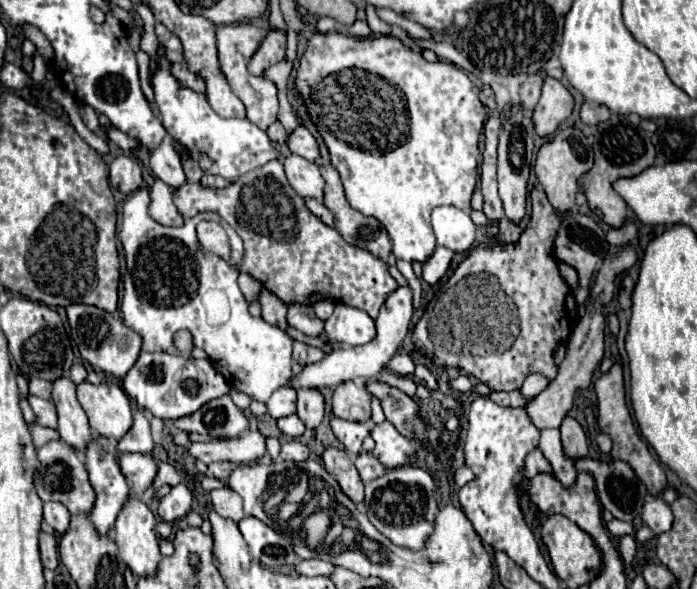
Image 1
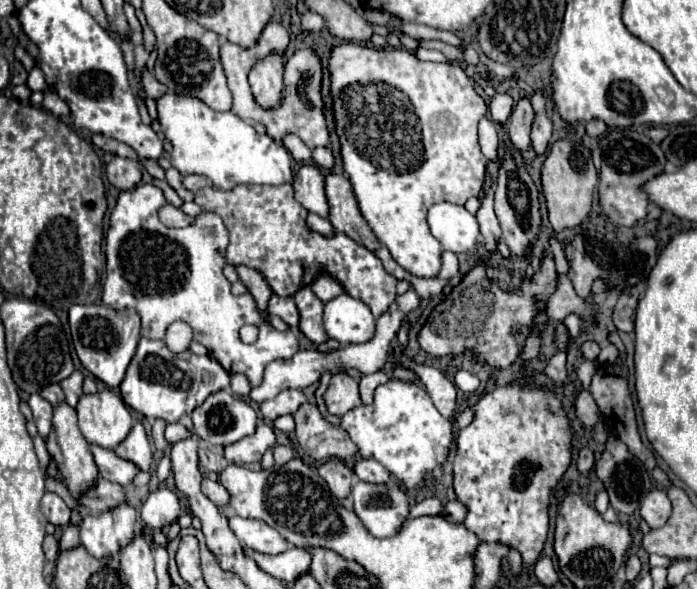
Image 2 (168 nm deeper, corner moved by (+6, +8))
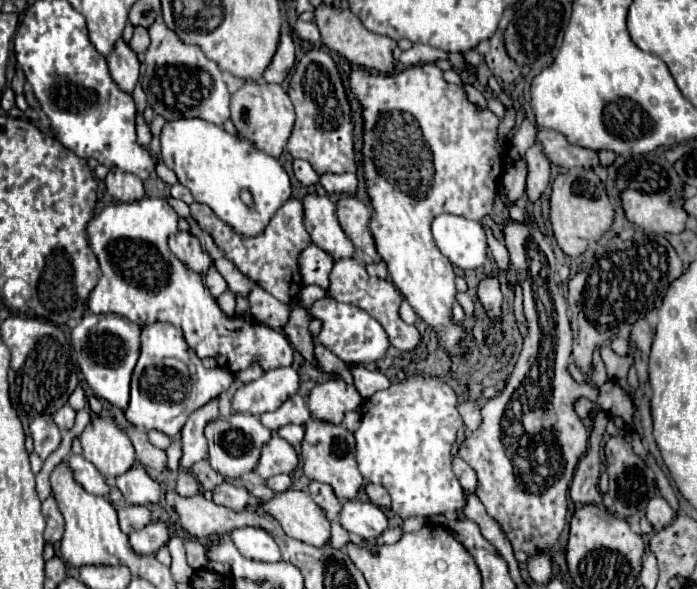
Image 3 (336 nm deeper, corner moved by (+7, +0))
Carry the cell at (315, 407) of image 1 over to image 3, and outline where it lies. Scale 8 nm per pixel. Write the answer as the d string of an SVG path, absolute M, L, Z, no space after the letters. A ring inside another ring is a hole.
M309 418L305 424L305 438L301 442L301 458L303 458L303 472L311 480L319 480L331 484L335 496L339 500L351 500L363 488L365 480L355 462L355 438L343 426L327 424L317 418Z

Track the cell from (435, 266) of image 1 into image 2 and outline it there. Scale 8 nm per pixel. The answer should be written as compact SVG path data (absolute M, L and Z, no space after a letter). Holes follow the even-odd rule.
M444 252L442 254L442 270L440 270L440 278L448 280L454 278L458 274L458 258L452 252Z

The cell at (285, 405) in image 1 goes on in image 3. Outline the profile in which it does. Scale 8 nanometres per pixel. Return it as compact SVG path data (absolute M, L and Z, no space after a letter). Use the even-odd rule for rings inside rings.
M299 394L287 398L277 410L273 412L265 412L261 416L263 426L267 426L269 430L279 430L285 424L305 424L311 418L311 412L307 408L307 404L303 402L303 398Z

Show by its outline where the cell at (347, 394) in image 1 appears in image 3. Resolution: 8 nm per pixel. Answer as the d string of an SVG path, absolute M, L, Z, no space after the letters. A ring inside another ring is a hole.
M325 380L309 394L311 416L331 424L341 424L343 414L349 410L359 410L361 402L363 398L355 386L349 386L343 380Z

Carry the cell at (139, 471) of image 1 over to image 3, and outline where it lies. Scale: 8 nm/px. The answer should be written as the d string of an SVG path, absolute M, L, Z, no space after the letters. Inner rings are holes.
M67 456L67 462L71 464L71 470L73 470L73 476L75 480L91 494L95 496L107 496L111 492L111 486L107 484L105 476L89 462L85 460L83 456Z

